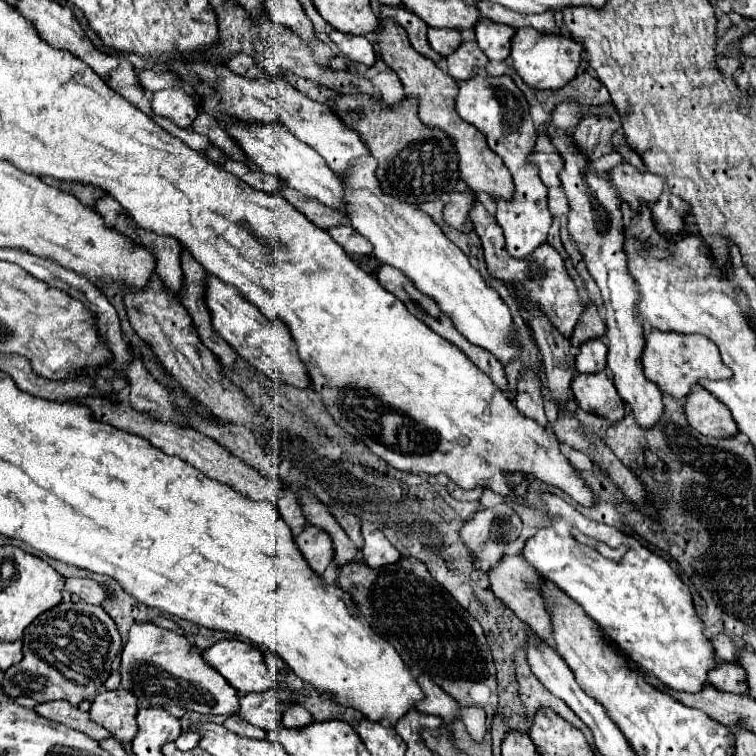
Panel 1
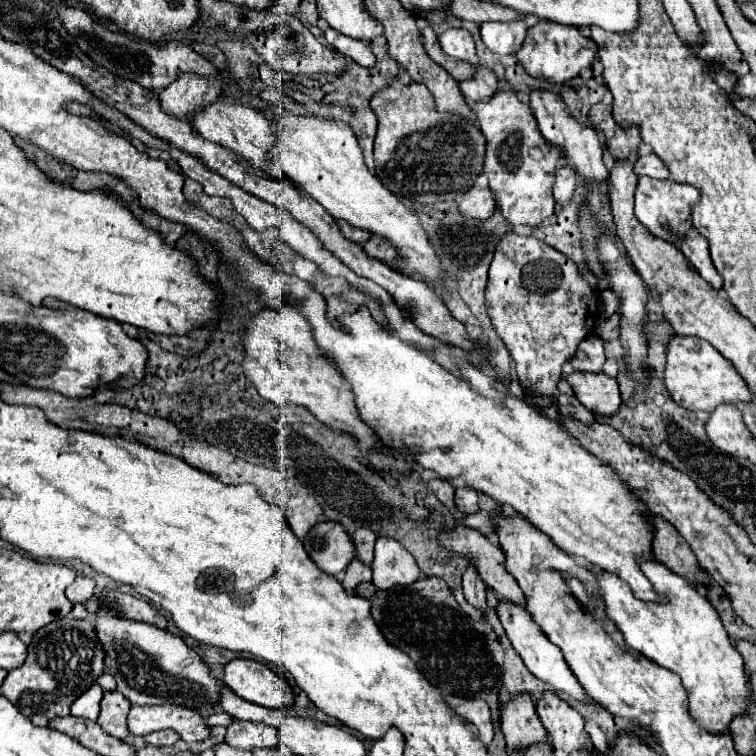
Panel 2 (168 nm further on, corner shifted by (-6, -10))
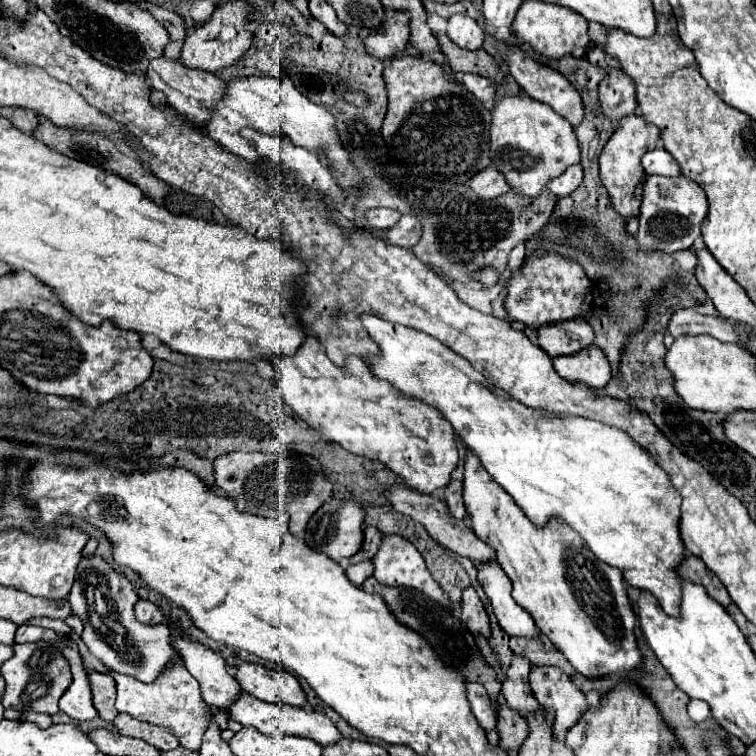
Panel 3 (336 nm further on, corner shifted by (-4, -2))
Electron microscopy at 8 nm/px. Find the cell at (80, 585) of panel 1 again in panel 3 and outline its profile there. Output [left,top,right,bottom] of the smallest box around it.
[135,599,163,625]

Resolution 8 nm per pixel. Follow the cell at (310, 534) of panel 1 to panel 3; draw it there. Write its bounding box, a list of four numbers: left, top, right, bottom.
[305,499,365,561]

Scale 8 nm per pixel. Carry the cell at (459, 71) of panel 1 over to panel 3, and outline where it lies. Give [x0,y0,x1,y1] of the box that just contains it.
[463,73,495,101]

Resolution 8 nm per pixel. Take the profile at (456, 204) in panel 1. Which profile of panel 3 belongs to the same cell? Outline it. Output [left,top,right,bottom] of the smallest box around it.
[467,165,511,199]

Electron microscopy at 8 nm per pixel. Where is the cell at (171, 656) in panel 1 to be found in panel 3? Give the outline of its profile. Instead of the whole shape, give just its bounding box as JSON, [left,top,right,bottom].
[69,555,177,683]

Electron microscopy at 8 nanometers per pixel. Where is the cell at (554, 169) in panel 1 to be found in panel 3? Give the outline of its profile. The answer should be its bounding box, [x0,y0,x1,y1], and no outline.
[547,165,583,197]

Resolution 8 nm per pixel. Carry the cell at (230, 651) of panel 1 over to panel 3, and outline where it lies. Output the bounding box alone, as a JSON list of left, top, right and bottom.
[235,663,307,707]

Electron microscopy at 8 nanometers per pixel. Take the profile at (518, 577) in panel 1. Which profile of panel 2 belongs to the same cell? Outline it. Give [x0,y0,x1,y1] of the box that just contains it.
[439,523,525,607]

